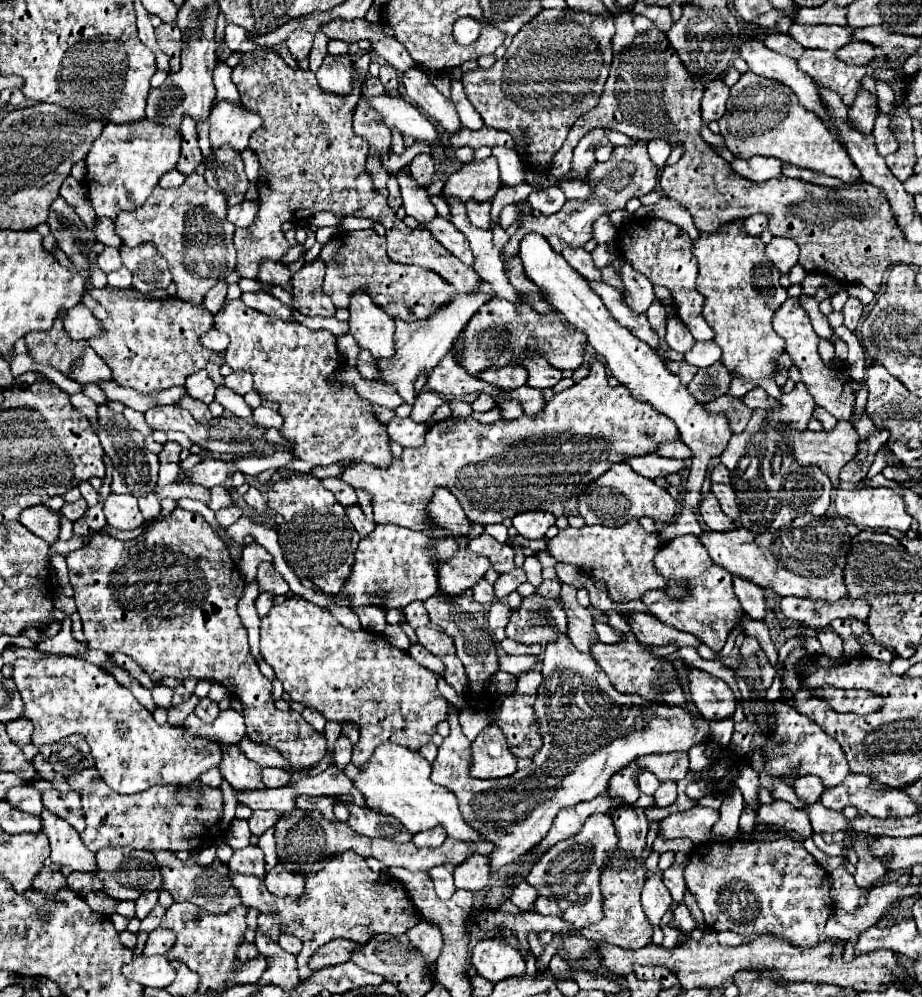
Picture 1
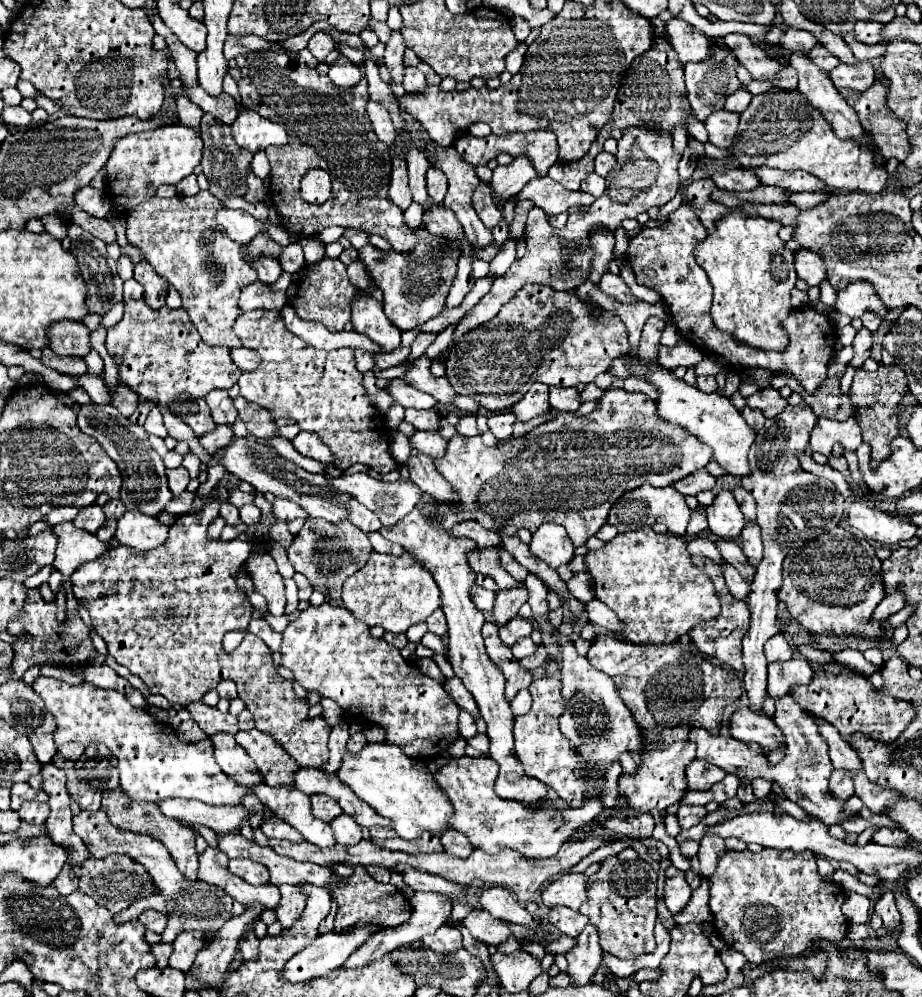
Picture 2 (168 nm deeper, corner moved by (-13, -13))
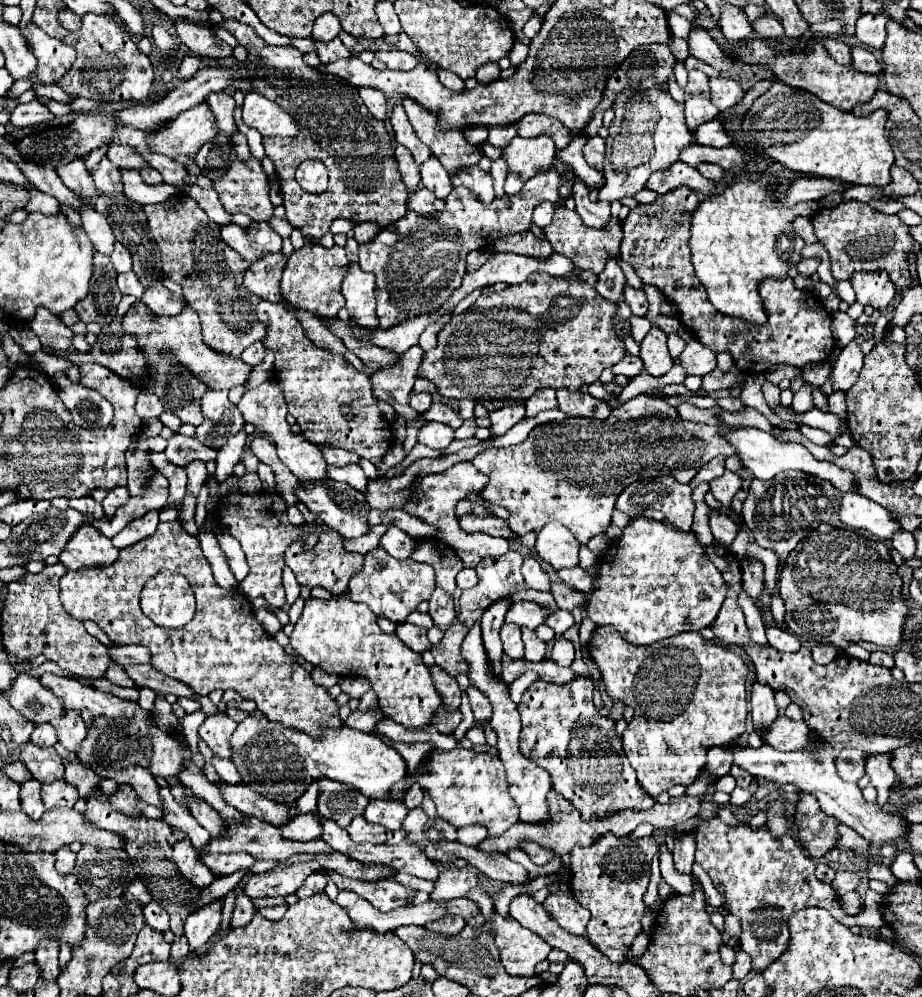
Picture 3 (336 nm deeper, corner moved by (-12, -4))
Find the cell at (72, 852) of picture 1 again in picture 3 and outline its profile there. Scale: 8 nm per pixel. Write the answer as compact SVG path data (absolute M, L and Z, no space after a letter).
M27 743L27 747L23 747L21 761L27 765L33 779L39 779L39 781L63 779L63 771L65 771L63 761L51 747L41 749L41 747L35 747L33 743Z

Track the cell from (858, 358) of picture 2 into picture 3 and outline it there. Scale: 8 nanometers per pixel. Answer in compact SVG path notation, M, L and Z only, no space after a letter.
M853 339L847 347L843 347L835 367L833 367L833 389L847 391L859 377L859 371L863 367L863 351L859 339Z

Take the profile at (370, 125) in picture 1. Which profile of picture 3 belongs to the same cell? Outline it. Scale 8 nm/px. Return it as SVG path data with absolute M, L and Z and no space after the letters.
M363 87L359 89L359 95L363 99L363 103L367 105L367 109L371 111L371 115L379 121L385 121L387 117L387 101L385 101L385 95L381 91L375 91L375 89L369 89L369 87Z

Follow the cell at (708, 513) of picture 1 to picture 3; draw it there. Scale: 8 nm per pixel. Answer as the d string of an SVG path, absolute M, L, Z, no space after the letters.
M725 471L721 477L713 479L709 485L711 485L713 497L721 503L721 507L729 509L729 507L731 507L731 499L733 499L735 493L741 489L741 479L739 479L737 473Z

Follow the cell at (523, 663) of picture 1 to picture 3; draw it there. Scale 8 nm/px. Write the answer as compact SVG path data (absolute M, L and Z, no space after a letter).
M565 637L553 641L551 659L555 659L557 665L571 665L571 661L575 659L575 645Z

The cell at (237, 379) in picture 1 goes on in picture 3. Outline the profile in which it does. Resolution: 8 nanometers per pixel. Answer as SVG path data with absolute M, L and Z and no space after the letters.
M265 381L261 387L245 391L245 395L241 397L241 401L237 403L237 409L241 411L243 419L251 425L255 425L257 431L263 431L265 435L271 437L271 441L277 445L277 455L279 459L289 467L289 471L303 481L321 481L327 477L325 473L325 459L321 457L321 451L317 445L313 445L309 439L305 439L305 435L301 433L293 433L289 423L285 421L287 415L287 407L283 403L283 391L279 391L279 387L275 387L275 381Z

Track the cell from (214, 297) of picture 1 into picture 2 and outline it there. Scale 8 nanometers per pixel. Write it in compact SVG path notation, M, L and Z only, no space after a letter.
M256 280L248 286L242 288L240 294L240 308L246 310L256 310L256 308L266 308L266 310L280 310L288 302L286 292L276 292L268 284Z

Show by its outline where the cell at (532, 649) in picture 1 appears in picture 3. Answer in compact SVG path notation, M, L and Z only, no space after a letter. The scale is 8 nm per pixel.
M523 629L523 643L525 643L525 659L527 661L541 661L541 659L545 659L547 645L535 635L535 631Z

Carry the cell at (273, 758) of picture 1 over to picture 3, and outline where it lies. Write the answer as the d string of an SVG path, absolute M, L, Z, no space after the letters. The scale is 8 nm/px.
M373 801L365 807L363 817L371 823L379 823L387 829L399 829L405 815L409 809L403 803L383 803L383 801Z

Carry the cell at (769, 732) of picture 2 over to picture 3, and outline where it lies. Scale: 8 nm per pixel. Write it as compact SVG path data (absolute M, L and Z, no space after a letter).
M779 715L765 731L761 731L761 741L777 751L799 751L811 743L811 729L803 721L791 721Z

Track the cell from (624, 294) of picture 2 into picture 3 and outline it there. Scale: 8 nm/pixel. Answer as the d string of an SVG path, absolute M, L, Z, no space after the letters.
M625 285L623 297L625 297L625 303L631 307L633 315L643 317L647 313L647 295L643 289L633 289L631 285Z

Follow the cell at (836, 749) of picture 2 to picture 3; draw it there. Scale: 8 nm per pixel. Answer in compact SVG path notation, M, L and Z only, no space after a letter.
M867 755L865 757L865 773L875 786L877 794L877 805L882 808L887 803L887 787L891 783L899 783L895 771L891 771L889 755Z

